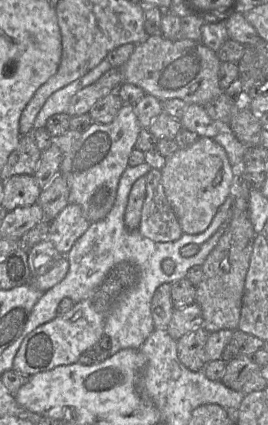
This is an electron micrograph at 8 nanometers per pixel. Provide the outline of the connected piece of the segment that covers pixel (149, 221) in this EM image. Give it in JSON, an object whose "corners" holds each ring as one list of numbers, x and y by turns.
{"corners":[[151,168,146,174,146,197,141,211,138,231,155,242,173,242,183,231,165,195,161,171]]}

